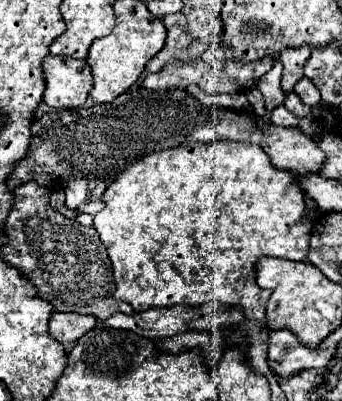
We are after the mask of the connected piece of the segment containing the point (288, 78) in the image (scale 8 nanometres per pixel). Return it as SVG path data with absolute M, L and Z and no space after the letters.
M309 45L281 51L281 63L283 63L283 75L281 77L283 77L283 91L285 93L293 91L295 83L303 77L303 65L305 65L309 55L311 55Z

